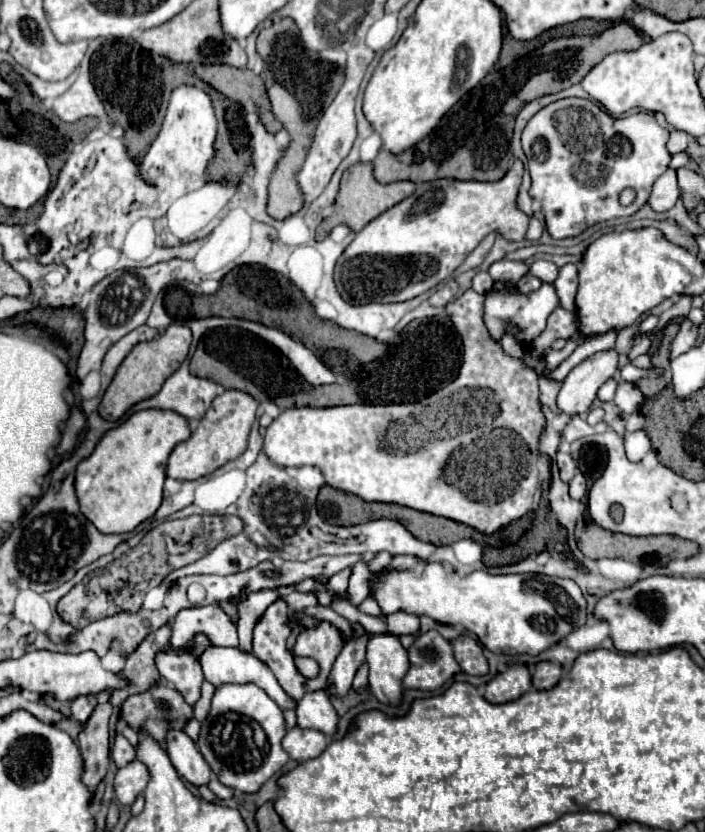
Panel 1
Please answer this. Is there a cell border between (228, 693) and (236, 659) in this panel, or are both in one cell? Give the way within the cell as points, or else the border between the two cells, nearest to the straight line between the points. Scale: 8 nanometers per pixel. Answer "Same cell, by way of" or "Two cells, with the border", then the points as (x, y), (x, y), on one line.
Two cells, with the border (217, 687), (218, 685), (223, 684), (256, 684), (257, 686), (259, 686), (259, 688), (262, 688), (282, 709)

